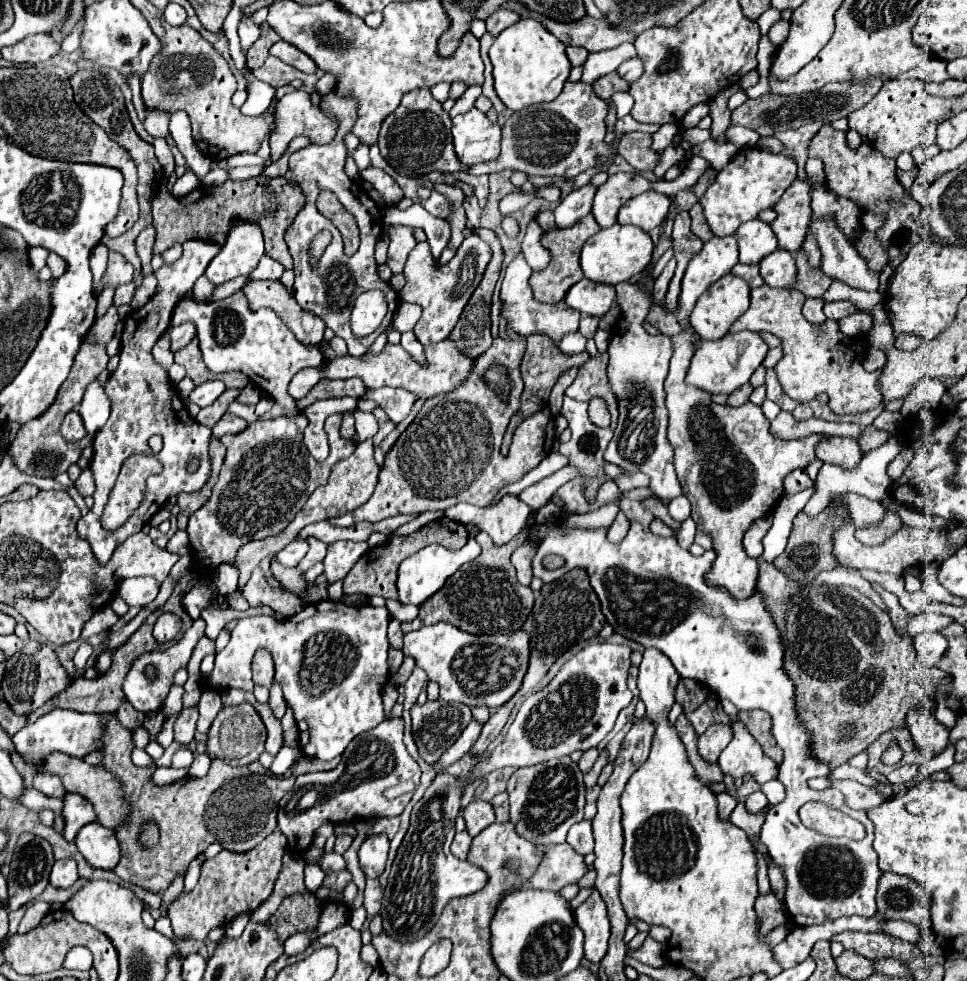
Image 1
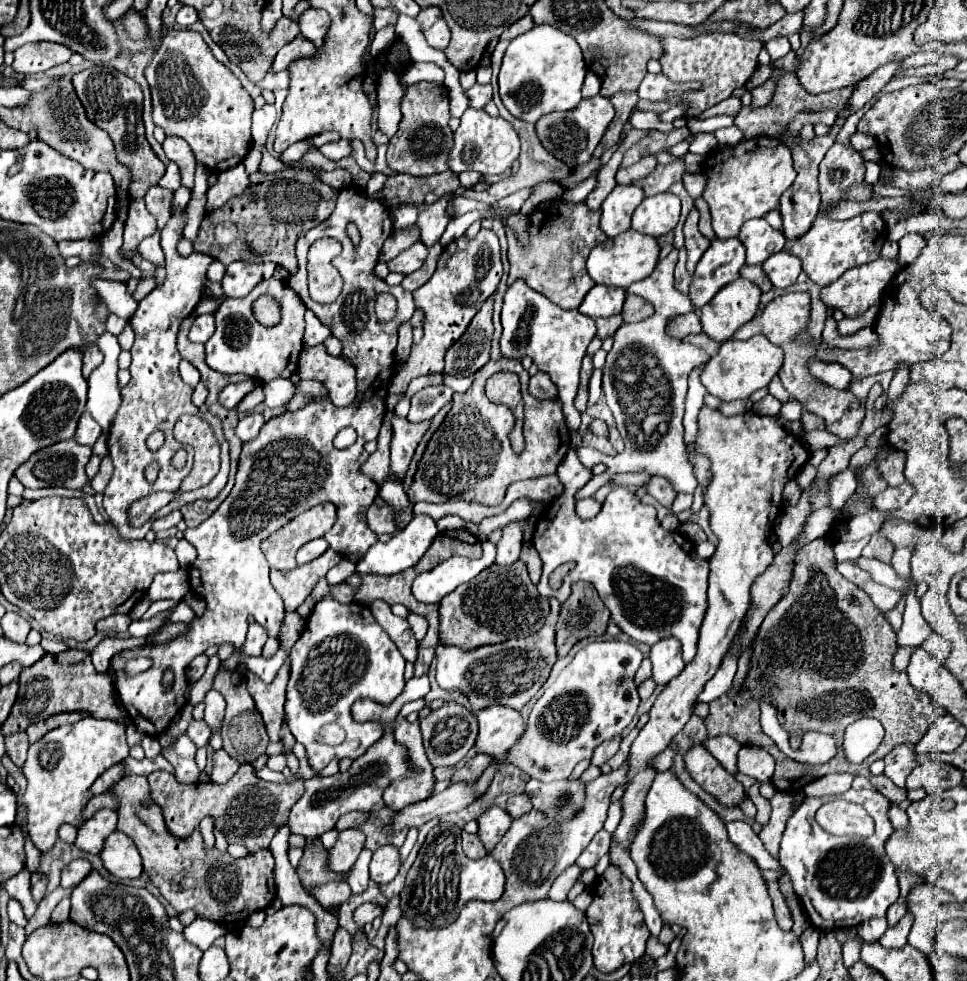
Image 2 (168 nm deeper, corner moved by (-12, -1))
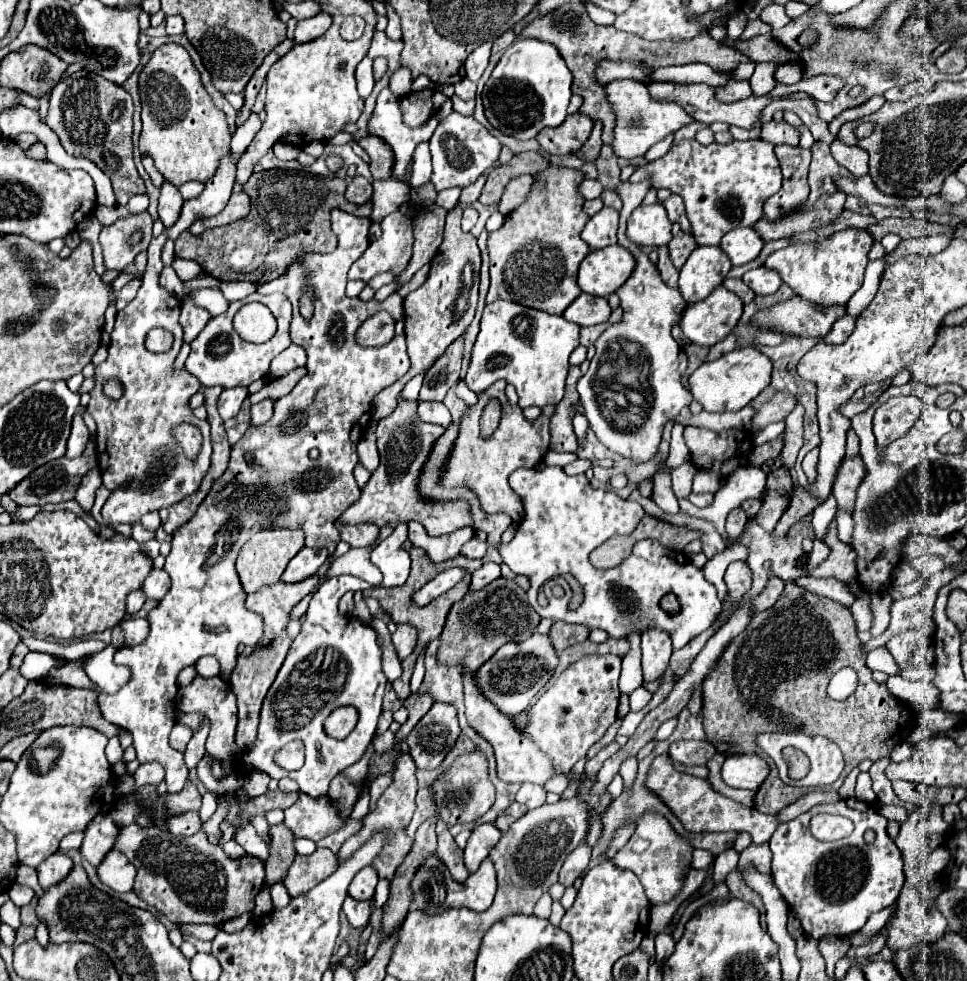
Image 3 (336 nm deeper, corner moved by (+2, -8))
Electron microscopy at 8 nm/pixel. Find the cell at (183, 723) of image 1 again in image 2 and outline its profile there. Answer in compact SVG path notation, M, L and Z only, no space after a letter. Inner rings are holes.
M192 721L188 731L186 731L186 735L194 741L196 747L202 747L210 739L210 729L208 729L208 725L204 721Z

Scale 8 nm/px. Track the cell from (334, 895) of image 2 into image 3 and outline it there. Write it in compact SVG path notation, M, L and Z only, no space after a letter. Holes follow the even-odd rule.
M276 884L276 886L272 886L272 888L270 888L270 894L272 894L274 910L282 910L282 908L286 908L286 906L290 904L290 900L292 900L284 884Z

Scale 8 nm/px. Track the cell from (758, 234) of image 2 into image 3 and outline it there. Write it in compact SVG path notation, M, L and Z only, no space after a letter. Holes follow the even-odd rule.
M734 228L722 238L720 246L726 250L734 266L744 266L758 258L764 240L756 234L754 228Z

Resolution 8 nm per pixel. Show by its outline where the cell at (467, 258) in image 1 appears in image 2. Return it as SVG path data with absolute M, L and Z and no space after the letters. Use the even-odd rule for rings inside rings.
M480 229L474 239L460 237L444 247L438 267L428 283L414 291L414 303L424 311L424 337L420 343L412 345L410 357L396 369L390 379L388 393L404 395L410 381L420 375L440 373L444 369L444 355L448 347L462 337L472 317L480 311L484 301L494 295L502 277L502 261L500 261L500 245L498 237L490 229Z

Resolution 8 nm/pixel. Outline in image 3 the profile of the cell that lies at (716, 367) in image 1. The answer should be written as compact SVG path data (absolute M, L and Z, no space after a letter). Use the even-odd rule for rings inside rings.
M746 346L746 348L736 348L726 356L720 356L718 360L704 362L690 374L688 382L694 400L700 402L704 410L728 412L728 410L740 410L752 398L756 398L770 384L770 374L772 374L770 358L758 352L756 348Z

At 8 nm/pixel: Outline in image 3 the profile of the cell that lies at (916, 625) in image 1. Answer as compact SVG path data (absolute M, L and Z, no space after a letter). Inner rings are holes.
M886 646L870 650L868 658L866 658L866 664L868 664L870 670L880 670L880 672L886 672L886 674L896 674L896 666L892 666L892 656L890 656Z

